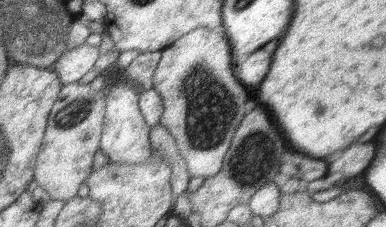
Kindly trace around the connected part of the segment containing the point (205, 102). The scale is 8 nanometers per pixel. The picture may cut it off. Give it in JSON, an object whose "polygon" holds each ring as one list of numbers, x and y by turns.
{"polygon":[[198,27,180,39,176,39,170,47,162,51,162,59,154,71,154,91,164,101,164,111,160,117,160,125,168,129,168,133,176,141,176,149,184,159,184,167,192,177,210,179,220,173,226,153,230,149,232,137,244,119,244,105,248,101,248,93,244,85,234,75,234,61,232,61,232,47,228,35,222,29,204,29]]}

